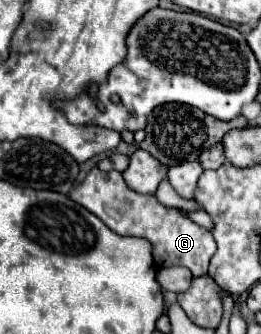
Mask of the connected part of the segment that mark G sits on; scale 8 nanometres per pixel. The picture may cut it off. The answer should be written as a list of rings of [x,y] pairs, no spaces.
[[[93,167],[83,183],[79,183],[69,197],[83,205],[87,211],[95,213],[111,231],[119,235],[133,235],[143,237],[153,245],[153,261],[157,267],[171,267],[171,265],[183,265],[187,267],[193,277],[201,277],[207,273],[209,261],[213,253],[217,251],[213,235],[203,229],[201,225],[187,219],[179,209],[167,209],[161,207],[153,195],[139,195],[131,191],[123,175],[119,171],[101,171]]]

